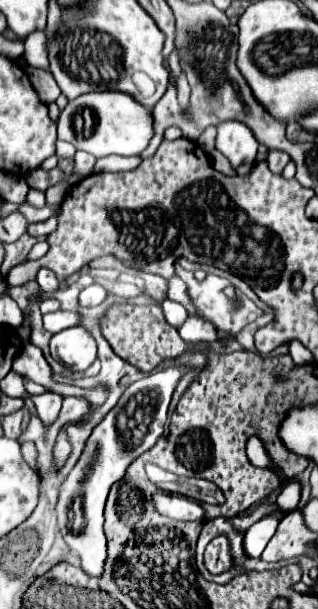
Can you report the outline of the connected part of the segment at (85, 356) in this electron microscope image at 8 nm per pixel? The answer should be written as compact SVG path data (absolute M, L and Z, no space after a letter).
M79 326L53 334L49 348L51 348L51 356L73 372L87 370L97 358L95 340L89 336L87 330Z

